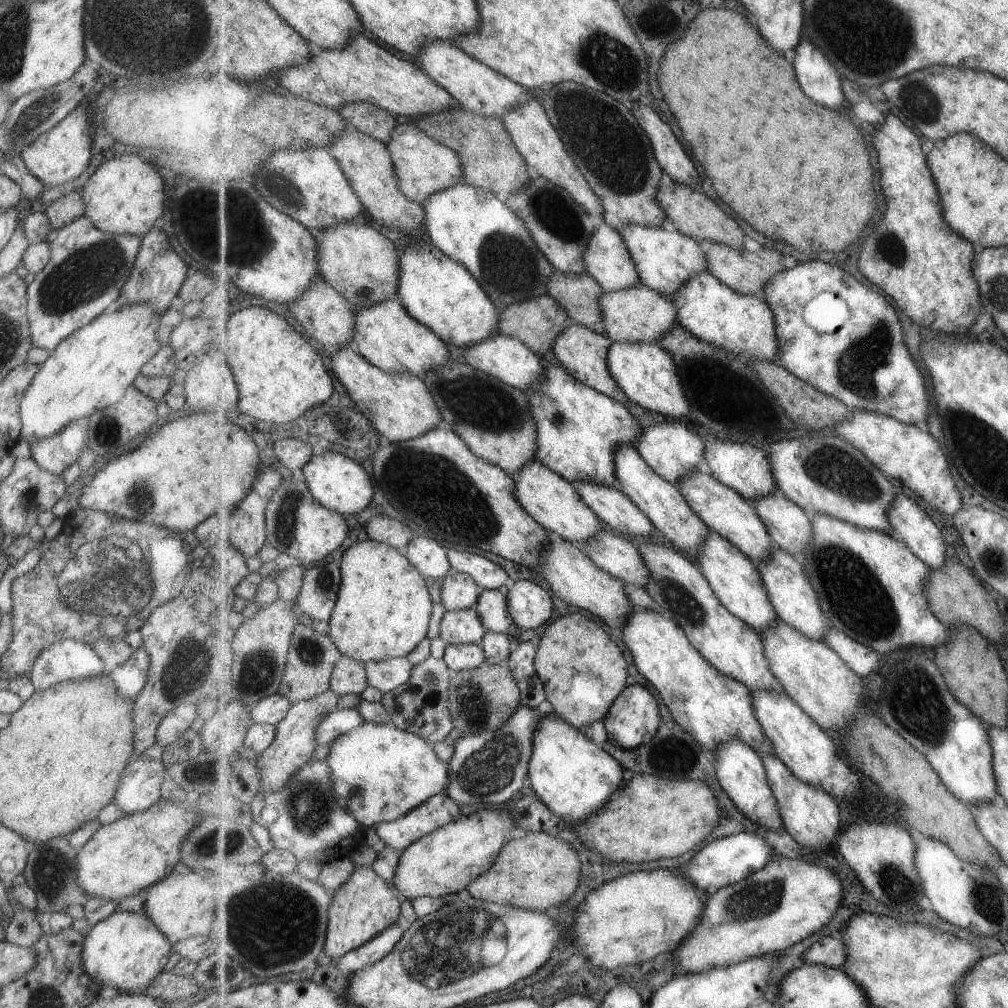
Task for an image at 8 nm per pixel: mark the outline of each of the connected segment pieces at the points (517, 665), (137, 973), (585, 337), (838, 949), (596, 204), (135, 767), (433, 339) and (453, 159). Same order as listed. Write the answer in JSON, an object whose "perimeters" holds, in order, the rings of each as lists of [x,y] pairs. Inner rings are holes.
{"perimeters":[[[[537,641],[523,642],[518,644],[507,660],[520,685],[522,704],[531,708],[539,707],[547,701],[544,680],[536,669],[537,653]]],[[[115,911],[89,927],[86,935],[84,935],[81,951],[82,967],[85,974],[99,987],[109,986],[117,992],[141,995],[146,994],[145,990],[148,988],[150,981],[164,970],[171,950],[170,942],[143,912]]],[[[572,322],[571,326],[558,336],[553,352],[558,363],[563,364],[577,380],[624,404],[624,402],[631,400],[621,385],[617,384],[609,370],[608,352],[613,343],[614,340],[611,340],[609,335],[595,332],[593,329]]],[[[832,936],[823,937],[804,952],[804,960],[809,964],[843,969],[847,962],[845,941]]],[[[532,98],[525,105],[520,105],[501,118],[533,172],[566,188],[576,198],[576,201],[580,202],[592,215],[603,217],[605,220],[605,209],[601,197],[597,196],[584,172],[581,172],[575,164],[560,133],[549,120],[545,108],[539,104],[539,98]]],[[[141,757],[125,766],[113,802],[124,812],[136,813],[153,806],[160,796],[160,786],[166,777],[163,762]]],[[[389,299],[372,307],[354,307],[356,314],[356,333],[354,347],[371,364],[390,373],[410,372],[415,376],[426,378],[426,373],[444,367],[451,361],[447,343],[426,324],[412,317],[401,304]]],[[[417,122],[397,126],[390,143],[387,145],[392,152],[400,189],[412,201],[424,204],[430,196],[435,193],[450,189],[461,182],[464,182],[464,164],[460,156],[448,145],[441,144],[434,137],[430,137]]]]}

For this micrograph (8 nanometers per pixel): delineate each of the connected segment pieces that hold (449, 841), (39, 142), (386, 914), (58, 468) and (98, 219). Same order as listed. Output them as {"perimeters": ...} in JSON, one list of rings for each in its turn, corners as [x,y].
{"perimeters":[[[[486,807],[477,813],[463,816],[458,821],[422,836],[402,851],[393,885],[412,901],[426,896],[460,895],[472,882],[490,870],[504,844],[517,834],[517,821],[512,811]]],[[[77,105],[51,130],[26,144],[18,155],[36,179],[49,186],[72,180],[85,170],[91,156],[91,127],[85,107]]],[[[372,865],[356,866],[350,879],[334,893],[324,946],[324,960],[336,962],[401,920],[401,916],[402,900],[396,895],[393,886],[379,876]]],[[[88,418],[74,420],[48,437],[33,439],[30,457],[47,472],[59,475],[86,449]]],[[[121,154],[103,161],[83,185],[82,199],[84,214],[99,230],[118,235],[139,235],[142,237],[155,224],[155,218],[163,214],[163,181],[155,169],[155,163],[145,161],[139,154]]]]}

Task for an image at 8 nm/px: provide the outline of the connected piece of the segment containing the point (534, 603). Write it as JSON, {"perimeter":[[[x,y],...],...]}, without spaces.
{"perimeter":[[[518,580],[508,590],[509,612],[522,629],[539,628],[553,616],[551,594],[531,580]]]}

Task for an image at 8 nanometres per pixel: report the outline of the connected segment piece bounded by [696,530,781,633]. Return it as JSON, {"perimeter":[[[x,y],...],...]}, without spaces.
{"perimeter":[[[710,530],[705,544],[700,548],[700,554],[696,557],[721,602],[737,618],[750,624],[758,633],[765,632],[775,625],[778,619],[781,620],[765,588],[758,565],[730,540],[721,536],[721,533]]]}

